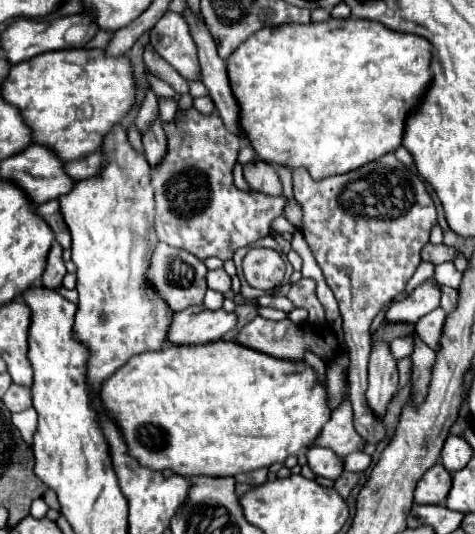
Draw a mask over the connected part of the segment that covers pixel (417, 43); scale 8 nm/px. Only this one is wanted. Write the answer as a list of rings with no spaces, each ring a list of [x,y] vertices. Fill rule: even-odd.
[[[330,17],[322,23],[308,23],[308,25],[286,23],[286,25],[278,25],[278,27],[264,27],[260,31],[256,31],[252,37],[248,37],[244,43],[240,43],[238,49],[228,57],[228,63],[226,63],[230,89],[240,107],[240,129],[248,141],[248,145],[258,153],[258,157],[264,163],[282,165],[282,167],[290,167],[290,169],[304,167],[314,181],[354,171],[354,169],[366,165],[368,161],[382,157],[384,153],[396,151],[396,147],[402,143],[404,121],[406,121],[410,109],[414,109],[414,105],[418,105],[418,101],[422,99],[422,95],[428,89],[430,79],[432,79],[430,53],[432,53],[432,45],[424,37],[396,33],[378,21],[356,19],[356,17],[346,17],[346,19]]]

